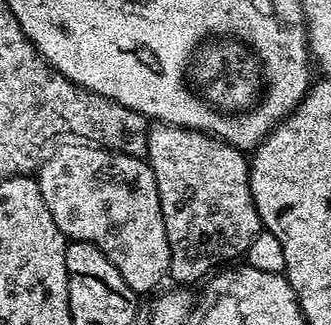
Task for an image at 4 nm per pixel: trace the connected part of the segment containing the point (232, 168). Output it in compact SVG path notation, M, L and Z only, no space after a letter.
M154 122L147 129L146 135L148 148L145 159L156 176L156 192L160 196L164 228L168 232L168 278L179 287L190 288L193 282L201 283L211 272L241 259L248 244L252 244L252 240L256 240L258 233L264 229L250 187L250 163L243 151L203 130L189 130L183 126L169 126L167 122Z

